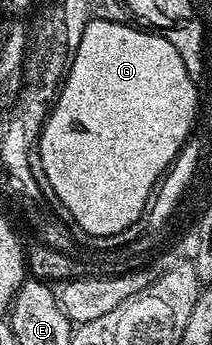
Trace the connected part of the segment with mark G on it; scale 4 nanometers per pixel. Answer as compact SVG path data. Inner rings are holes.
M94 19L90 21L82 34L81 45L78 46L71 58L73 58L72 69L69 70L68 76L66 72L66 79L63 81L60 94L44 123L43 131L38 136L38 152L40 150L40 166L38 164L38 168L51 195L53 197L56 195L64 203L65 210L69 212L67 215L72 220L79 218L80 224L84 224L84 228L92 228L92 232L116 232L116 228L124 228L124 224L128 224L128 220L132 220L132 216L136 216L136 212L140 212L140 204L144 204L144 192L149 192L148 184L156 177L158 166L163 166L166 157L172 156L174 142L179 142L180 135L188 129L190 85L182 74L180 60L174 59L173 52L164 52L164 44L156 41L153 33L127 28L120 20Z

